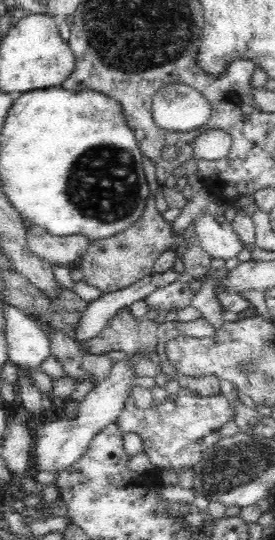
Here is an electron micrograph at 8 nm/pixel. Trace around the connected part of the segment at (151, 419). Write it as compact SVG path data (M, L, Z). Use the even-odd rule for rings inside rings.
M182 387L175 397L159 405L153 403L146 410L139 409L131 398L127 399L115 423L117 430L121 427L123 433L139 433L145 439L143 451L149 453L153 465L183 471L202 461L206 451L222 439L220 429L227 421L234 419L234 415L235 409L231 408L221 392L201 397Z

